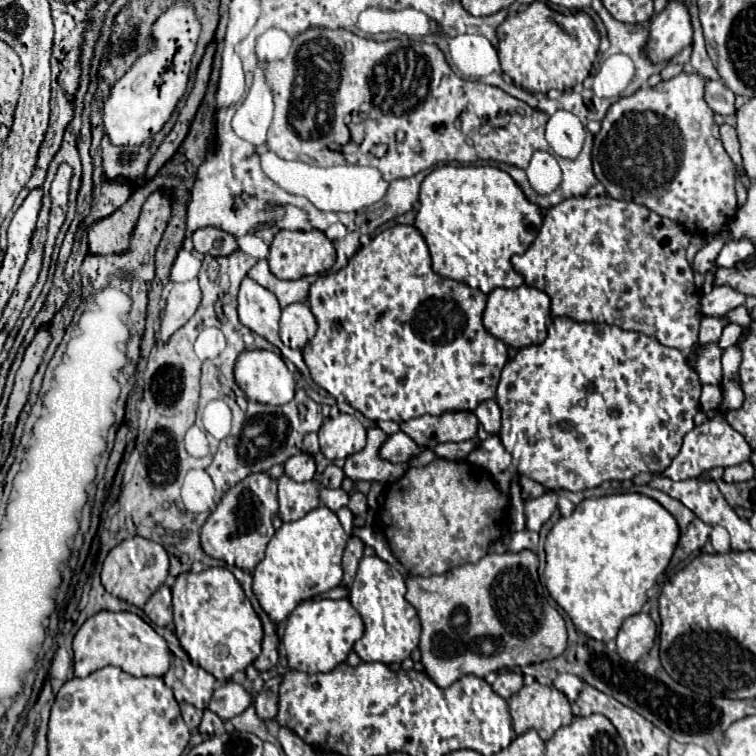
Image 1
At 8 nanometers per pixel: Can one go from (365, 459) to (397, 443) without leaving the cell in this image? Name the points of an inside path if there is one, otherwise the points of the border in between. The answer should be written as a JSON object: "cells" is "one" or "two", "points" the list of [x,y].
{"cells":"two","points":[[391,435],[384,442],[383,448],[380,448],[380,456],[383,456],[384,460],[388,460],[392,464],[410,464]]}

